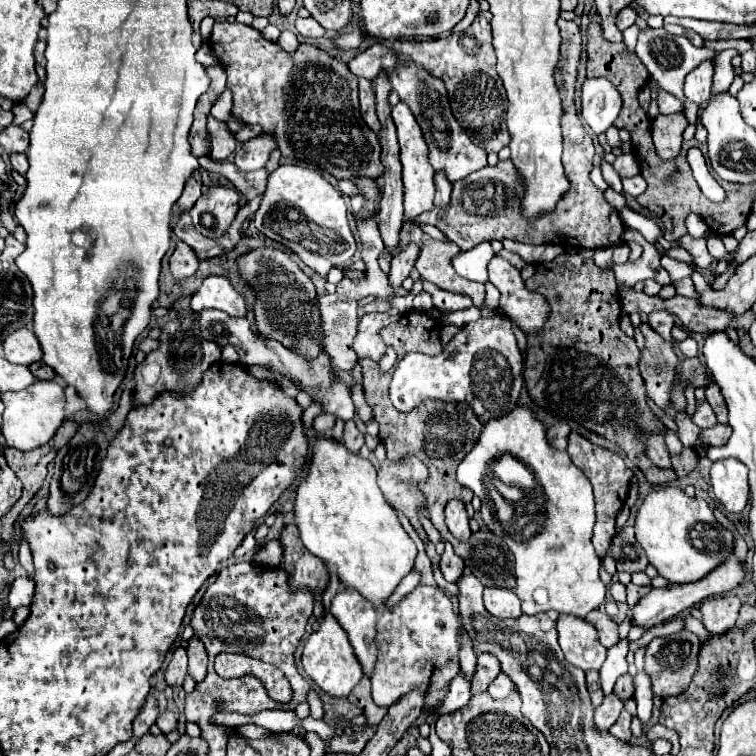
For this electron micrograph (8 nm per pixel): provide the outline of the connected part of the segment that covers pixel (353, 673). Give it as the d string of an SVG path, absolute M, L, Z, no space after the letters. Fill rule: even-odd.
M325 614L319 628L307 638L303 656L301 656L303 668L307 676L327 694L331 696L349 696L349 692L359 684L363 678L363 668L353 652L353 646L347 640L347 632L341 628L341 624L331 616Z

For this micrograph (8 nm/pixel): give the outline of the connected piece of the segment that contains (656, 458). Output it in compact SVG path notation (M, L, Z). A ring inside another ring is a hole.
M651 434L647 438L647 456L655 466L661 466L661 468L671 468L673 466L671 456L667 452L667 444L665 444L663 436L659 436L659 434Z

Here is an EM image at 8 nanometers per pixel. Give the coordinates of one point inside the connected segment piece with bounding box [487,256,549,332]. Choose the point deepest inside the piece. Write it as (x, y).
(529, 309)

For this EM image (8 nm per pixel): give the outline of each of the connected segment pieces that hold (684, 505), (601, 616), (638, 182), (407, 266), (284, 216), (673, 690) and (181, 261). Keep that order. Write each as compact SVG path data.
M659 486L649 492L635 518L635 536L653 564L669 582L697 582L733 552L733 534L713 516L703 498L689 498L679 486Z
M593 610L585 616L591 624L595 624L597 632L599 632L599 642L605 648L611 648L619 642L619 624L613 622L603 610Z
M633 176L633 178L625 178L623 180L623 192L631 194L631 196L639 196L645 192L645 180L643 176Z
M409 242L393 260L391 260L391 272L389 272L389 282L393 286L401 286L401 282L409 276L411 268L417 262L421 248L415 242Z
M294 161L271 172L253 224L261 234L295 252L323 278L327 278L331 268L345 266L357 250L355 238L349 230L343 194L307 163Z
M685 630L671 634L667 638L653 638L649 642L647 654L645 654L645 672L651 676L653 692L657 696L661 696L661 698L677 696L677 694L687 690L691 676L695 672L695 666L697 666L699 646L701 646L699 636L693 634L693 632L685 632Z
M177 242L177 248L175 252L171 254L169 258L169 266L171 266L171 274L181 280L181 278L187 278L191 276L197 268L199 268L199 260L195 256L195 252L185 244L185 242Z

